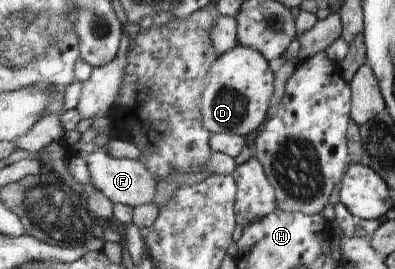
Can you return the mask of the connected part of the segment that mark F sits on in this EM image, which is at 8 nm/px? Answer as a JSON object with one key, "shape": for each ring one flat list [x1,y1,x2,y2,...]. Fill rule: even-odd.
{"shape":[[106,147,98,148,84,158,90,171,91,185,98,191,102,191,115,205,123,204,134,208,154,202,157,178,140,161,111,157,107,154]]}

